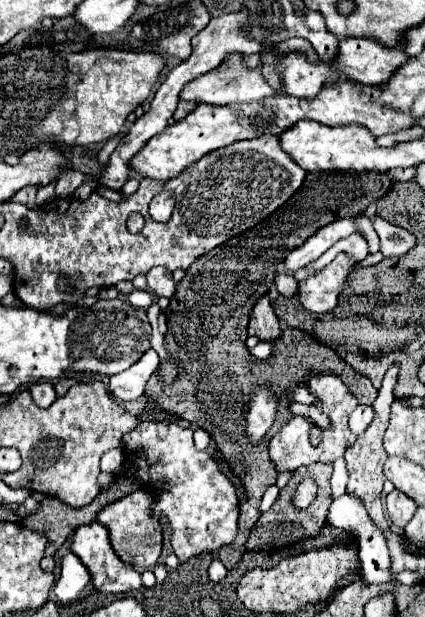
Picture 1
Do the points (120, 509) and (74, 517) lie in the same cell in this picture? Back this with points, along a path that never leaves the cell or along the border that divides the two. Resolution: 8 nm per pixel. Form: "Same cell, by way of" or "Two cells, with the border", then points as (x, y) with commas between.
Two cells, with the border (95, 521), (97, 514), (107, 504), (112, 504), (115, 500), (120, 500), (124, 495), (129, 495), (131, 492), (144, 489)

